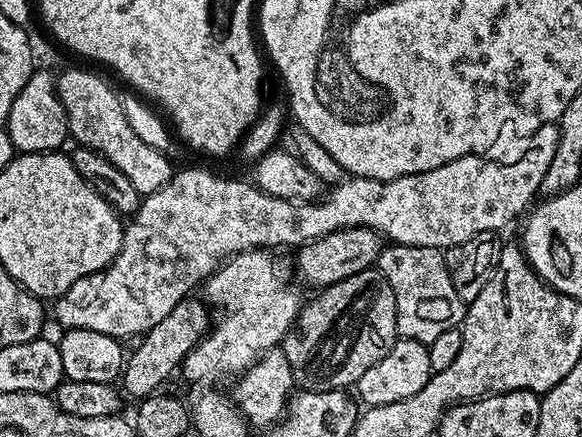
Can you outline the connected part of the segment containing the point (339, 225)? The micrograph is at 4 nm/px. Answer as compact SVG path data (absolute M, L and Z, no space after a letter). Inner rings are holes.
M549 125L531 135L532 148L513 163L491 163L488 157L467 155L429 171L399 175L396 179L348 177L343 183L333 186L328 191L329 195L327 192L315 201L279 199L267 195L251 182L227 179L200 167L177 170L162 189L141 198L140 207L127 220L120 251L110 266L89 279L74 281L74 285L55 300L56 319L61 328L90 329L121 341L127 341L131 335L143 337L158 325L158 321L162 321L162 317L166 317L166 313L170 313L170 309L174 309L174 305L189 298L193 294L192 289L197 288L229 257L253 249L299 249L305 243L313 243L315 239L341 231L344 227L368 227L396 245L441 249L470 241L470 237L478 233L503 232L503 227L510 226L516 218L519 220L533 206L535 195L541 194L546 169L550 169L550 161L554 161L559 140L559 126Z

